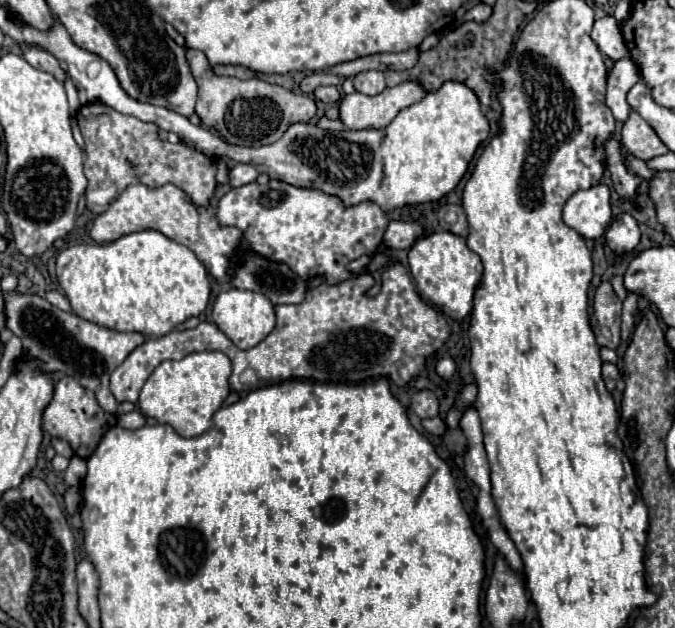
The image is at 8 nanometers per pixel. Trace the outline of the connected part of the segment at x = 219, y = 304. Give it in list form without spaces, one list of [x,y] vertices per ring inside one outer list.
[[[232,288],[228,292],[222,292],[212,308],[212,318],[214,324],[240,348],[240,350],[248,350],[254,348],[258,342],[262,342],[276,326],[276,312],[274,312],[274,304],[258,292],[250,292],[250,290],[238,290]]]

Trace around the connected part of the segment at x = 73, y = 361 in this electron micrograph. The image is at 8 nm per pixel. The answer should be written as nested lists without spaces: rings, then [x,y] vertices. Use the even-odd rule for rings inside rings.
[[[10,292],[6,296],[6,326],[10,332],[18,334],[24,344],[24,352],[28,356],[36,356],[44,360],[44,370],[64,372],[68,376],[76,376],[78,382],[96,394],[100,408],[108,414],[116,414],[118,404],[108,388],[108,378],[112,370],[122,364],[128,354],[138,348],[146,338],[138,332],[116,332],[110,328],[96,326],[78,318],[76,314],[62,312],[52,306],[46,298],[34,294],[18,294]]]

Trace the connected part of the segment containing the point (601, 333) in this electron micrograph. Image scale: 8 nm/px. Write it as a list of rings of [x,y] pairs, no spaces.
[[[604,280],[596,292],[592,302],[592,330],[596,334],[596,342],[606,348],[618,348],[620,344],[620,314],[622,300],[614,294],[612,284]]]

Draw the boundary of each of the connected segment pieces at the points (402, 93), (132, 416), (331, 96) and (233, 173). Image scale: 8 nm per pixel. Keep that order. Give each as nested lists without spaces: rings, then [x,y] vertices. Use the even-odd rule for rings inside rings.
[[[402,82],[394,88],[386,88],[378,96],[366,96],[360,92],[348,94],[340,102],[340,120],[348,130],[386,128],[400,110],[420,102],[426,96],[420,82]]]
[[[128,412],[128,414],[118,414],[118,426],[122,426],[122,428],[128,428],[128,430],[134,430],[134,428],[138,428],[138,426],[144,426],[146,424],[146,420],[144,420],[144,416],[140,414],[140,412]]]
[[[320,86],[314,90],[314,96],[330,106],[336,106],[340,102],[340,92],[336,86]]]
[[[236,164],[230,170],[230,184],[234,188],[256,182],[256,178],[258,178],[258,170],[254,170],[254,166],[250,166],[250,164]]]

